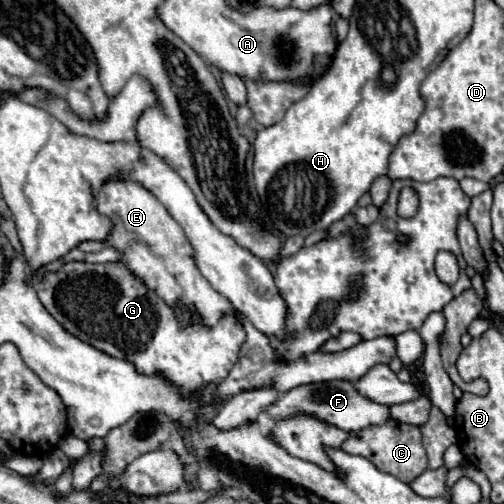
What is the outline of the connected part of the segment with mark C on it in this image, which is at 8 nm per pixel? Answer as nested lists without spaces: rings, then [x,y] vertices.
[[[388,420],[388,424],[364,428],[360,432],[350,432],[350,438],[342,444],[342,450],[370,460],[380,472],[396,476],[398,480],[406,484],[410,484],[414,478],[418,478],[428,468],[428,458],[422,446],[420,428],[410,426],[410,424],[400,424],[396,420]]]

